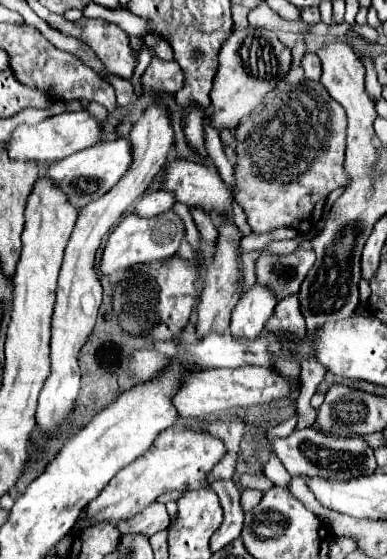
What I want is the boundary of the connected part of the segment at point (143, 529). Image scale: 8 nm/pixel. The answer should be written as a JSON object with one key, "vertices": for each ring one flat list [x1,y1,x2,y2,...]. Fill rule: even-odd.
{"vertices":[[151,504,143,512,135,514,129,520,117,522,117,528,122,535,138,534,139,532,150,538,155,533,169,526,169,514,165,510,165,504],[132,528,132,531,131,531]]}

